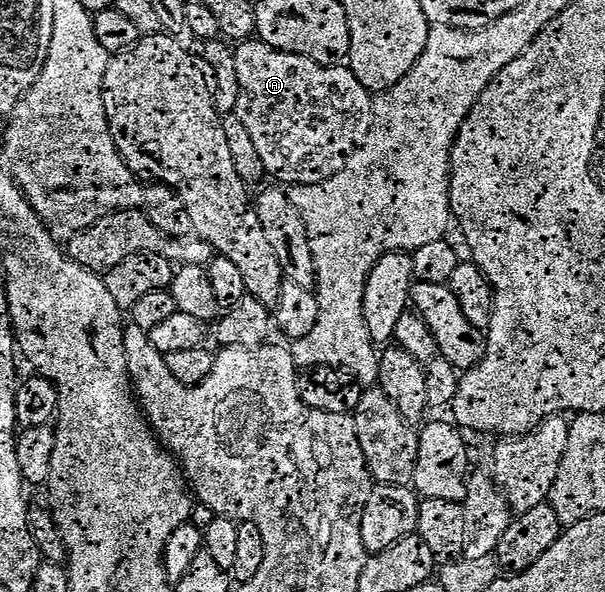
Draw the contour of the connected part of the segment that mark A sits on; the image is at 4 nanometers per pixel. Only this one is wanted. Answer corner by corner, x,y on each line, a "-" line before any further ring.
251,37
239,42
233,48
234,60
236,61
236,77
238,78
238,105
236,116
242,122
242,127
246,130
246,135
250,138
250,143
254,146
254,151
258,154
258,159
262,162
262,167
271,175
271,180
282,185
312,185
313,183
323,183
328,181
340,169
344,169
347,159
361,147
363,141
368,137
370,126
374,124
374,99
371,92
356,78
349,66
339,65
336,67
325,67
316,61
312,61
303,55
293,55
272,49
272,45
262,42
257,37

